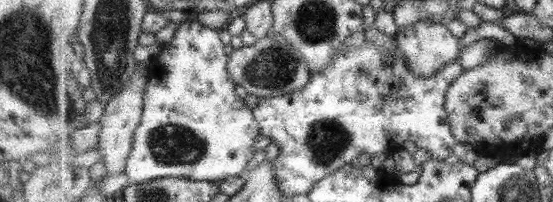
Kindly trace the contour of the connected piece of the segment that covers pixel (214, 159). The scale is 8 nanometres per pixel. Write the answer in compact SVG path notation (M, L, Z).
M196 20L185 21L178 25L173 39L163 44L155 65L157 77L147 82L144 115L127 159L125 173L130 184L169 177L212 182L246 176L245 167L255 155L255 139L263 133L254 111L235 93L236 83L228 70L229 53L219 32Z

